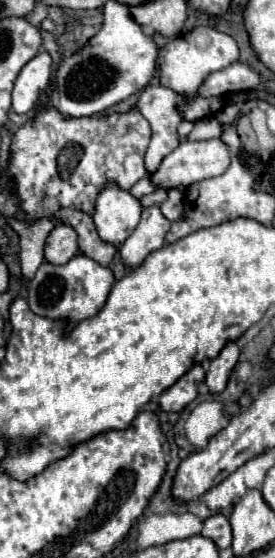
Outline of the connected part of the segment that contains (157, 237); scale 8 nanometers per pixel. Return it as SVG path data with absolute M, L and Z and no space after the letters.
M147 207L141 213L137 229L121 245L121 259L127 267L137 267L145 261L151 251L157 251L165 243L165 233L171 227L171 221L163 217L159 207Z

